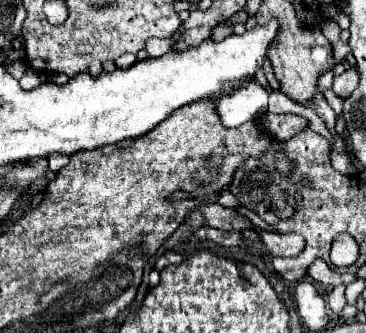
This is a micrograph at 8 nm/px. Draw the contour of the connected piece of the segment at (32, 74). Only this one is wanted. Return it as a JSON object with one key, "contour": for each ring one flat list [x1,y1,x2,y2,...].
{"contour":[[27,70,25,76,19,80,19,84,21,84,23,90,31,90,31,88,35,88,35,86,41,84,41,78,39,78,39,74,35,70]]}

